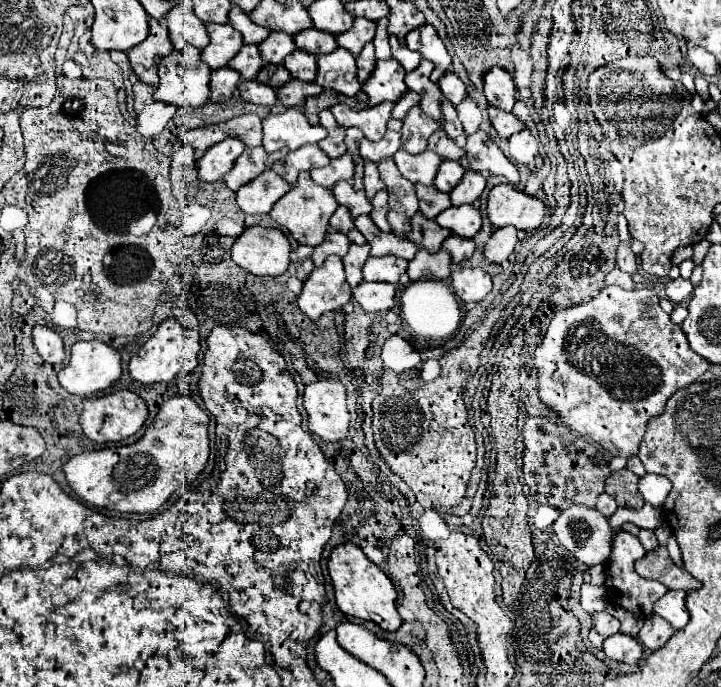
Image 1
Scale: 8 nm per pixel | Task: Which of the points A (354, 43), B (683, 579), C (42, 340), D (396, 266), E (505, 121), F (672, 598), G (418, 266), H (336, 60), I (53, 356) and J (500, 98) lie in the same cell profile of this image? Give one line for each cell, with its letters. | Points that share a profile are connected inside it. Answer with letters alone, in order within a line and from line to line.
A
B
C I
D
E
F
G
H
J

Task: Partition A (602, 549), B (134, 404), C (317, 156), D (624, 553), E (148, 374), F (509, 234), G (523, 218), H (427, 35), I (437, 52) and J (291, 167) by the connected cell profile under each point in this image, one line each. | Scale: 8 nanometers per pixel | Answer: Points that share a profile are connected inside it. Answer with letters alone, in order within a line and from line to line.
A
B
C J
D
E
F
G
H I

